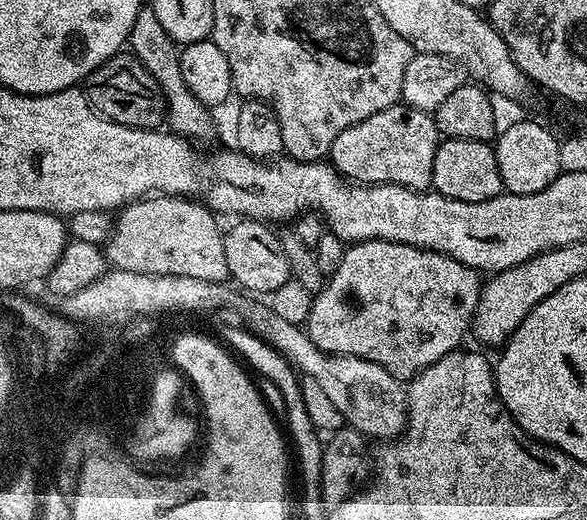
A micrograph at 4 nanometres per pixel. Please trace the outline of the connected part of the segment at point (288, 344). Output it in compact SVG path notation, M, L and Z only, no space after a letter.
M112 268L100 275L93 283L89 283L87 287L81 287L81 291L73 291L73 295L62 298L63 309L61 308L61 313L68 321L84 323L83 321L116 320L118 322L120 319L131 315L154 317L162 315L161 313L187 313L190 309L195 313L211 313L214 309L235 308L239 312L240 318L238 320L247 329L275 348L294 370L309 379L316 380L320 387L325 390L325 395L330 402L337 406L337 411L341 411L344 422L350 428L363 434L364 438L372 439L371 437L376 437L376 442L379 443L390 442L402 434L403 430L407 428L407 391L400 378L394 377L392 373L385 371L385 367L381 367L369 359L321 351L313 343L313 339L309 339L306 328L293 323L285 323L285 319L273 315L270 304L263 302L262 305L259 301L262 300L252 299L250 296L236 291L227 283L216 283L205 279L189 279L189 275L141 275L137 271L121 271Z

